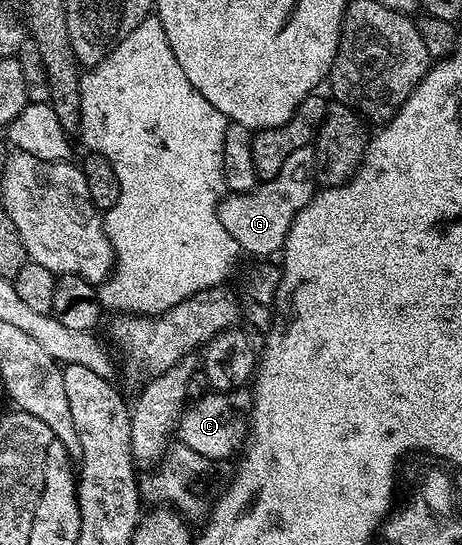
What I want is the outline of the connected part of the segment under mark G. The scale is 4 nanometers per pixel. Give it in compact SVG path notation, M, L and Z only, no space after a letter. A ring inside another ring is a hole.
M314 146L302 147L295 150L286 159L285 165L281 165L281 173L277 173L277 177L262 180L254 189L244 195L224 194L219 201L217 217L221 217L221 225L225 225L225 233L229 233L229 237L233 237L233 241L237 241L240 252L247 254L248 251L251 255L271 257L274 251L275 254L282 252L283 243L287 240L287 234L297 217L297 213L301 213L301 209L305 209L305 205L309 205L309 201L315 196L316 190L315 149Z

